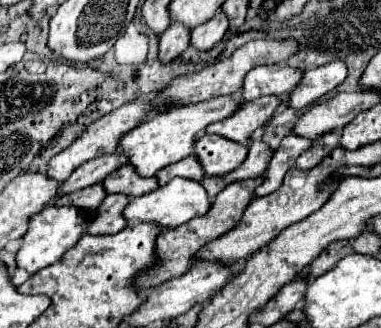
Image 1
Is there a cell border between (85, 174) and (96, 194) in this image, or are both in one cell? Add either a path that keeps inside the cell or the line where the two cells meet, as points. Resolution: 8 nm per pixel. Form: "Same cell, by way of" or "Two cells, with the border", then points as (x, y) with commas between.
Two cells, with the border (55, 205), (61, 196), (69, 195), (74, 193), (74, 191), (79, 191), (102, 182)

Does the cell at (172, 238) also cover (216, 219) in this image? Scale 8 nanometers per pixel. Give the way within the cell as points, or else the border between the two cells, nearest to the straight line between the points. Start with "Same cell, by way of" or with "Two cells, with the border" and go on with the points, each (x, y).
Same cell, by way of (170, 241), (198, 240)

